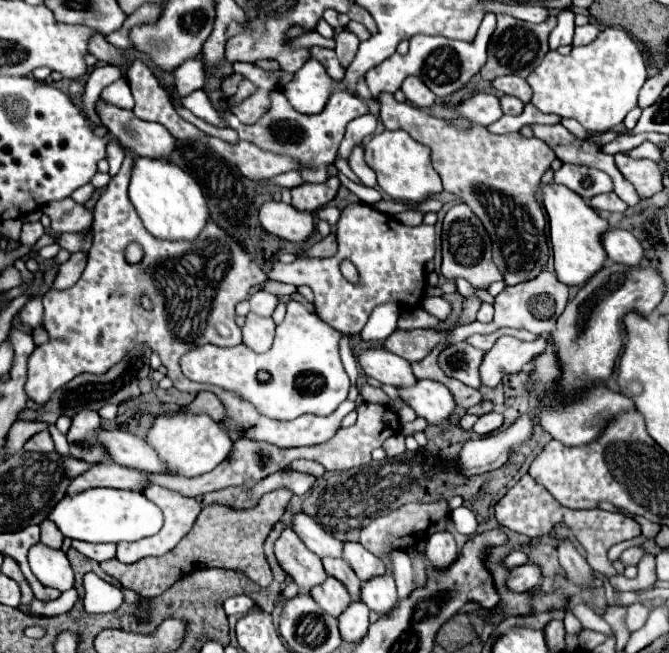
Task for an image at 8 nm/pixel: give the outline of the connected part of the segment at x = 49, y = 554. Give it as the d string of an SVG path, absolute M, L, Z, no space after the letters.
M37 542L29 550L29 566L41 584L61 592L73 588L73 570L63 550L55 550L43 542Z

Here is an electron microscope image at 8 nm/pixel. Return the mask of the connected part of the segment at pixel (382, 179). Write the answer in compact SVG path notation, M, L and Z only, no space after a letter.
M385 130L381 134L375 134L365 144L365 162L377 174L379 188L395 202L421 204L427 198L437 196L437 194L443 192L441 178L431 166L429 148L419 144L419 142L415 142L403 130L395 130L395 132Z

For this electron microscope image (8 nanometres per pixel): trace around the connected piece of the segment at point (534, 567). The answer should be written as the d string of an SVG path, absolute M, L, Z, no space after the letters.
M523 564L515 566L507 576L507 586L513 592L525 592L533 590L541 578L541 566L539 564Z

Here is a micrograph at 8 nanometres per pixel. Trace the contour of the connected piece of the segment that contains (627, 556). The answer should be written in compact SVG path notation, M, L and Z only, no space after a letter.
M631 546L631 548L627 548L627 550L621 554L621 560L623 560L625 566L629 566L629 564L637 564L637 562L641 560L643 554L645 554L645 550L643 550L641 546Z

